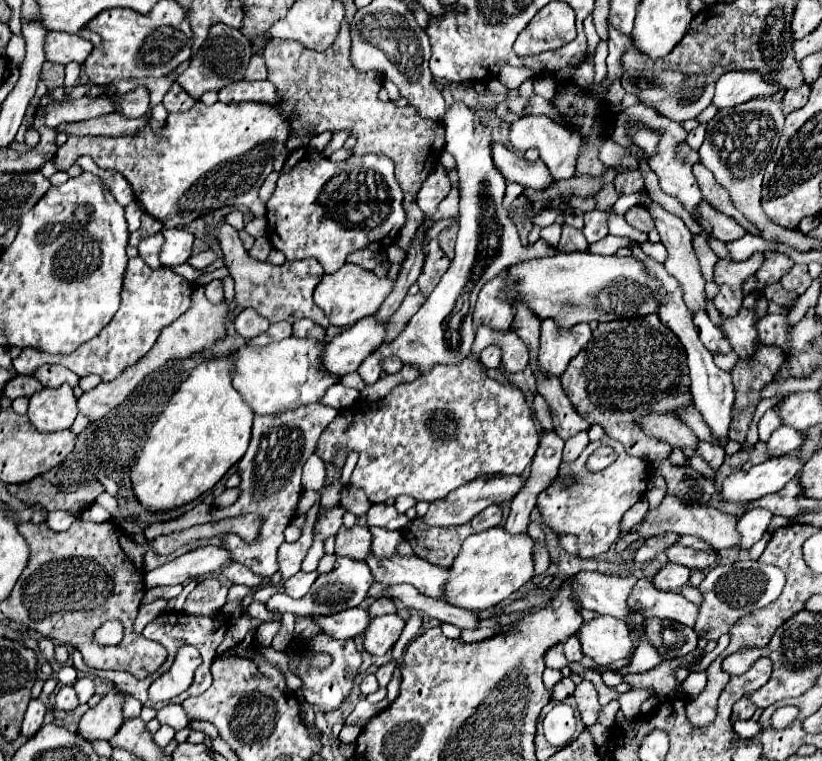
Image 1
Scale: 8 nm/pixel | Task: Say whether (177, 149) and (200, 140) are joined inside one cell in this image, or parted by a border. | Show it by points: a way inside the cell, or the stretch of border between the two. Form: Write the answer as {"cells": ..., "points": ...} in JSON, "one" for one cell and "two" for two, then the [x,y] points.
{"cells":"one","points":[[189,149]]}

